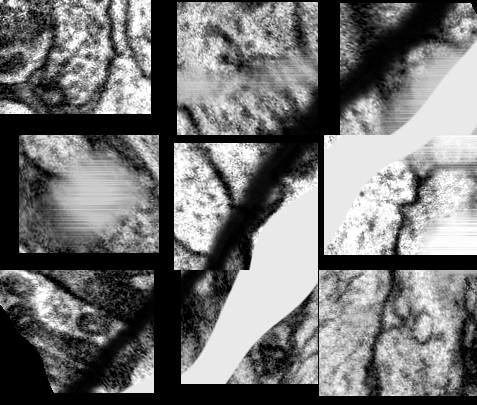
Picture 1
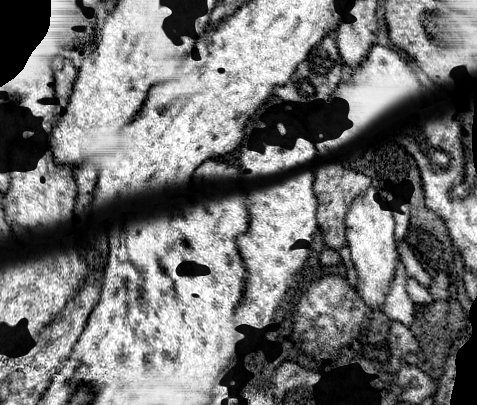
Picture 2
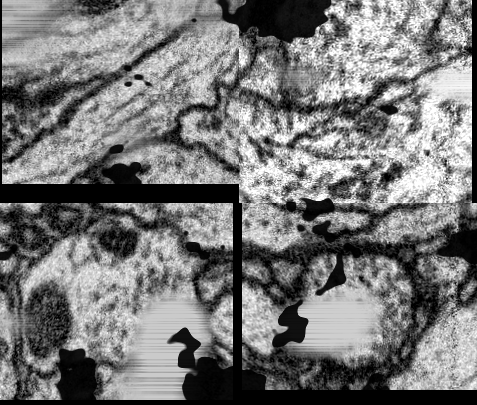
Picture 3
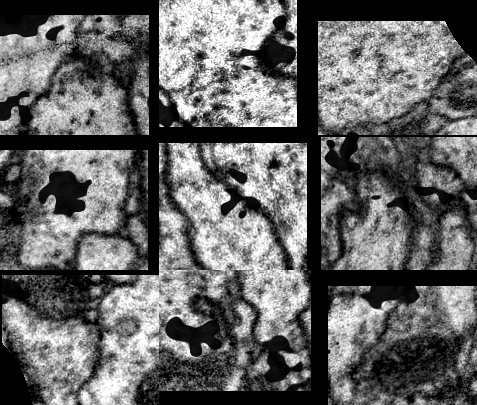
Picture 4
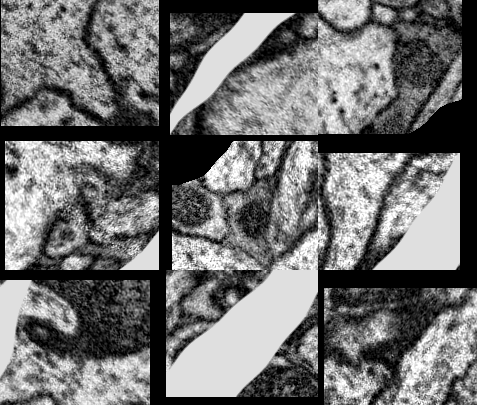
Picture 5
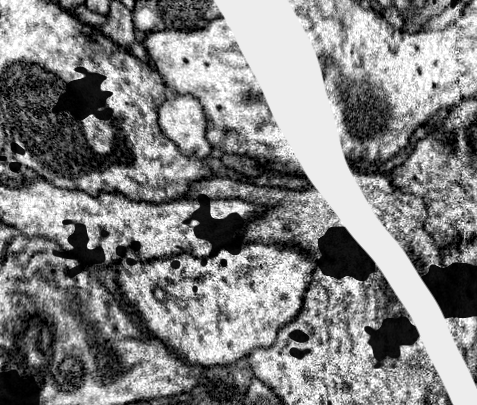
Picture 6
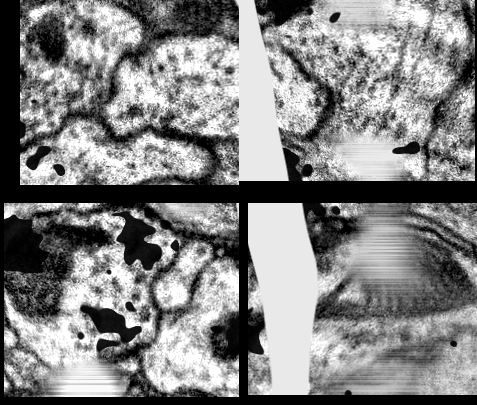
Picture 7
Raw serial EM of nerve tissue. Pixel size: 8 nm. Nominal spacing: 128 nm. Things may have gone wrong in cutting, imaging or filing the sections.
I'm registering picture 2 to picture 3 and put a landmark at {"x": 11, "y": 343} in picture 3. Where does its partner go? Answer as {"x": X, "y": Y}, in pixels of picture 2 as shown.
{"x": 413, "y": 67}

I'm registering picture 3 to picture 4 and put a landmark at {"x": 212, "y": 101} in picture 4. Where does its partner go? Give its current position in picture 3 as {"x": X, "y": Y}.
{"x": 310, "y": 184}

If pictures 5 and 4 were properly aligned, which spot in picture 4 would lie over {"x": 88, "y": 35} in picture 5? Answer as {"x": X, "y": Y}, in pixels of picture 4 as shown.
{"x": 290, "y": 83}

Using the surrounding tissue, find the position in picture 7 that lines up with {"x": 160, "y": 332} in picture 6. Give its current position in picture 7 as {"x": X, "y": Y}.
{"x": 154, "y": 73}

